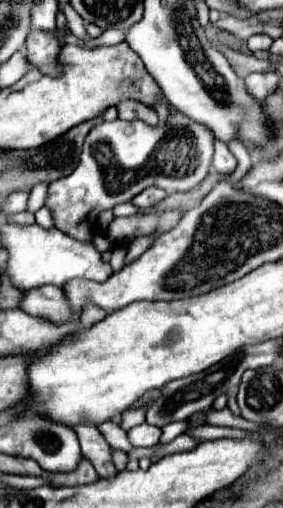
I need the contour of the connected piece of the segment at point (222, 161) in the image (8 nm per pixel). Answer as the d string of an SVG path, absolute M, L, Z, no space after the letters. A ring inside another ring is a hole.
M214 140L214 156L212 156L212 168L220 174L230 174L236 168L236 158L228 150L228 146L222 140Z

